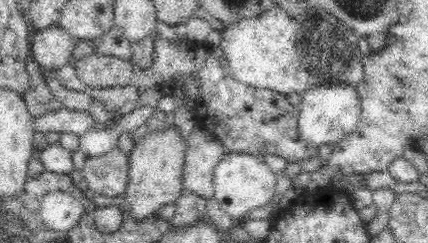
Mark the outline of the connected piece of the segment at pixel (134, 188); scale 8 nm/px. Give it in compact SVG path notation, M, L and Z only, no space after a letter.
M176 126L165 128L163 131L150 132L134 146L129 153L129 183L125 193L125 205L119 205L121 211L129 212L131 218L141 220L155 216L159 209L174 204L184 189L183 169L185 165L187 141L179 136Z

